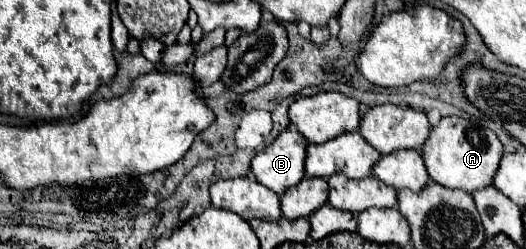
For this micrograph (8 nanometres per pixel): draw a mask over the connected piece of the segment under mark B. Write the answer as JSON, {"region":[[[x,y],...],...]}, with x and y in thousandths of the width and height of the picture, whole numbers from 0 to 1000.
{"region":[[[565,518],[534,526],[515,582],[477,639],[485,719],[527,783],[565,743],[580,711],[580,582],[584,566]]]}

